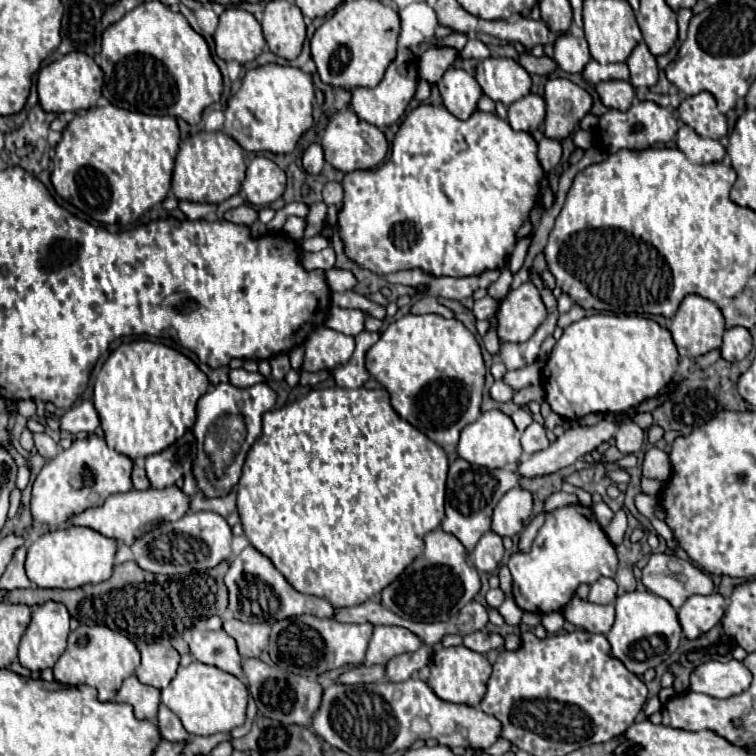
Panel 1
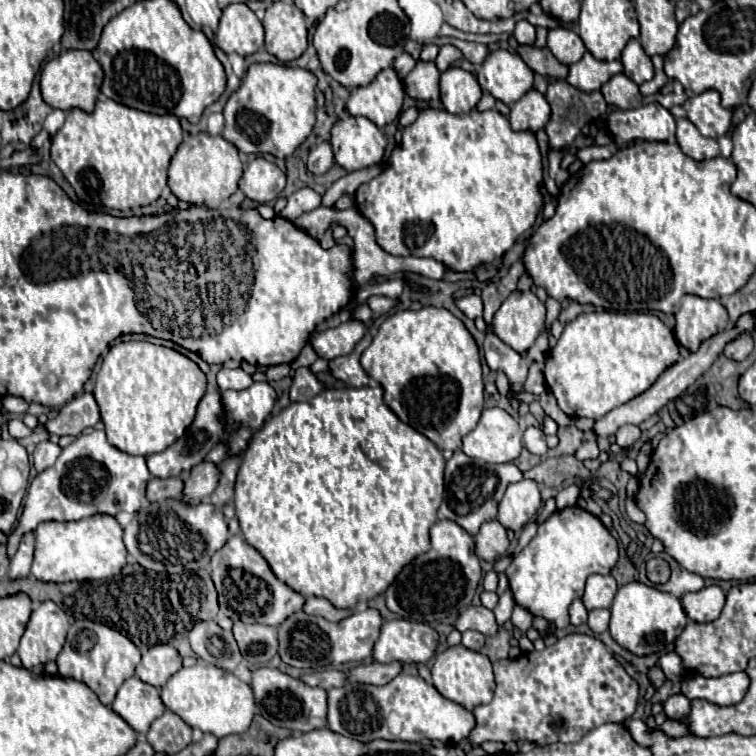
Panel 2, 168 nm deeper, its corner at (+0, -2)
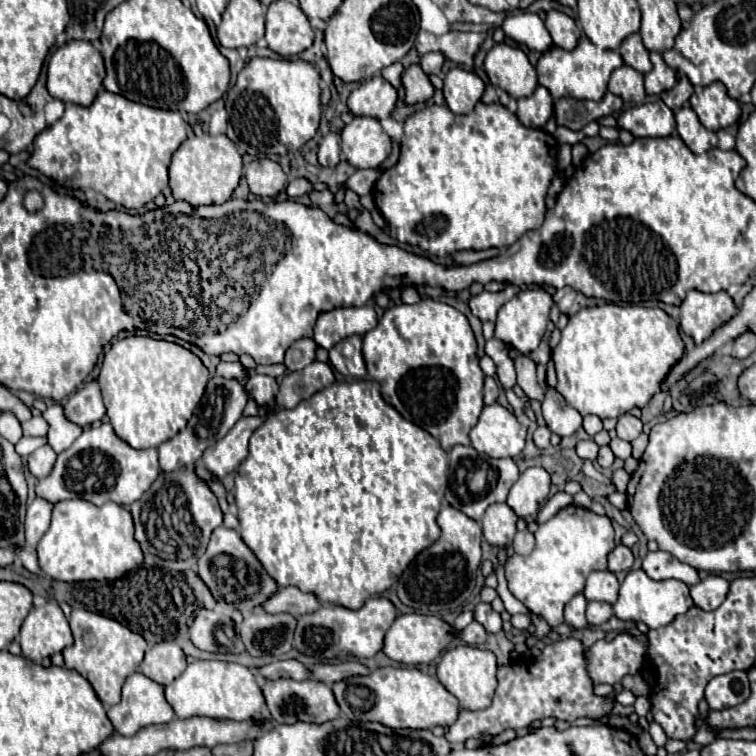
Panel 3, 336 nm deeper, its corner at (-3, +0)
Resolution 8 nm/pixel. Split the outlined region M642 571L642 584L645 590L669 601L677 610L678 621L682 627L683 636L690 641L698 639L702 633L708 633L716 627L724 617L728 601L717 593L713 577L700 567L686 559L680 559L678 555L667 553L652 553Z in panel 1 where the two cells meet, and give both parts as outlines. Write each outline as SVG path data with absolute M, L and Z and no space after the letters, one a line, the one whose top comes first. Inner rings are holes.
M652 553L645 566L644 569L641 569L641 582L645 586L644 589L669 601L674 610L679 610L686 599L692 595L712 595L712 593L717 592L717 587L712 581L713 577L709 573L700 569L695 562L680 559L678 555Z
M720 593L712 595L692 595L677 610L678 621L683 636L690 641L698 639L702 633L708 633L724 617L728 601Z

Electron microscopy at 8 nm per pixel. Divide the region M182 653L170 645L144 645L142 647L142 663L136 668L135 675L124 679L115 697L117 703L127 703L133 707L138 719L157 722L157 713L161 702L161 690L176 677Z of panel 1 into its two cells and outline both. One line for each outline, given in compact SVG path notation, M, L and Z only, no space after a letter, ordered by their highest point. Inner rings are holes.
M144 645L142 647L142 663L136 668L135 676L144 685L162 690L176 677L182 653L170 645Z
M135 675L124 679L115 697L117 703L127 703L133 707L138 719L157 722L161 702L161 690L140 683Z

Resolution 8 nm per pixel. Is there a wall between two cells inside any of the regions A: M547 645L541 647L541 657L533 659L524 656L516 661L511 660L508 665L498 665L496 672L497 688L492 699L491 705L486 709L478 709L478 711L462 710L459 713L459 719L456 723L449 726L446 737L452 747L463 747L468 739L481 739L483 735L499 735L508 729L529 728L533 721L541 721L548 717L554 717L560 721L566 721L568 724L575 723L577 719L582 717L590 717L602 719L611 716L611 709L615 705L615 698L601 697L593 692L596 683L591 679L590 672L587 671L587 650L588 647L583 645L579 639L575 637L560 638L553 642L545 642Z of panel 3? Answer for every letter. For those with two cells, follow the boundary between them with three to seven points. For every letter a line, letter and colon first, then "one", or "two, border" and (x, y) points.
A: one

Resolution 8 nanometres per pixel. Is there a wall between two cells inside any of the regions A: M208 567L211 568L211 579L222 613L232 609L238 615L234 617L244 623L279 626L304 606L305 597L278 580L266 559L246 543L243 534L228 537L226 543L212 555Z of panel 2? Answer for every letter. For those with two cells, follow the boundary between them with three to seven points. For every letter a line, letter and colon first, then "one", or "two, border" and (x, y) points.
A: one

